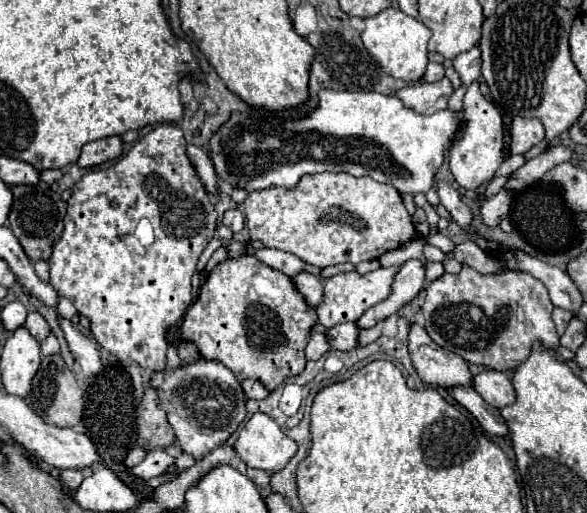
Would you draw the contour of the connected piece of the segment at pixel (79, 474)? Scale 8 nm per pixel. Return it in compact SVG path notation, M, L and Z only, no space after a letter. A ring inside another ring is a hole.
M62 470L62 472L60 472L62 482L64 482L72 492L78 490L78 484L82 484L82 480L84 480L86 476L90 476L90 470Z

